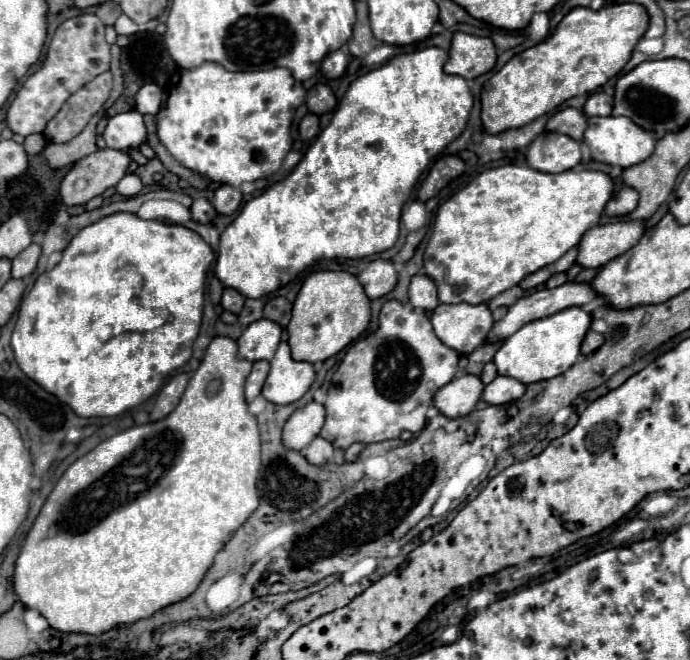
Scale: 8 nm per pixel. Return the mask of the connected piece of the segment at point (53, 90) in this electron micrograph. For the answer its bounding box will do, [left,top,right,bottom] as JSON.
[7,13,111,137]

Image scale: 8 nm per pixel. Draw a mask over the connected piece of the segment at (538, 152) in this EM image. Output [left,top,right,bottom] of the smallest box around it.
[525,131,581,173]

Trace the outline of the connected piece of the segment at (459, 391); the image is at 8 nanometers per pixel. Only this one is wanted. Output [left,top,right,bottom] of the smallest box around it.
[433,375,485,419]

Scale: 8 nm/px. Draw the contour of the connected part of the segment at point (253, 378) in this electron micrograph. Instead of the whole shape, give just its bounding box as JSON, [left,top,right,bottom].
[245,361,269,403]

